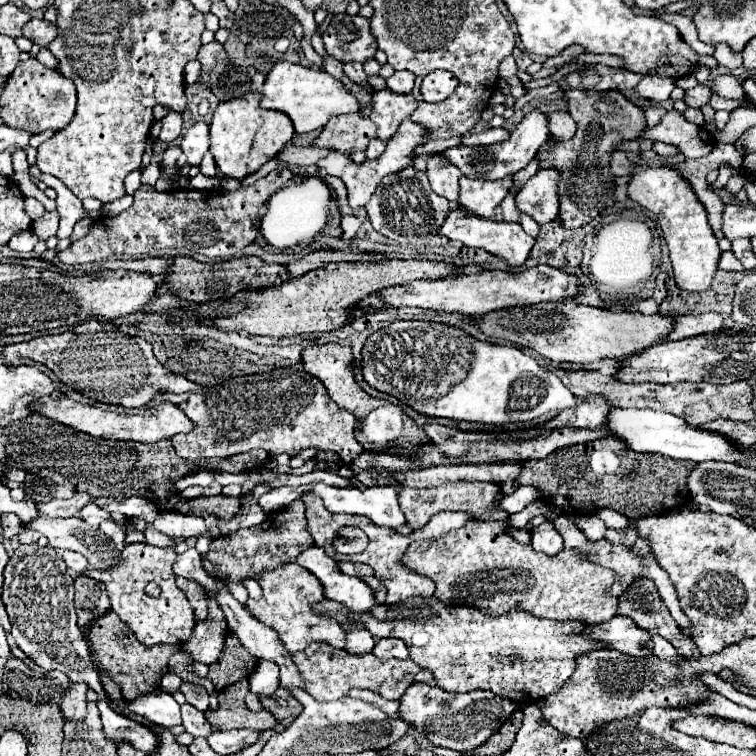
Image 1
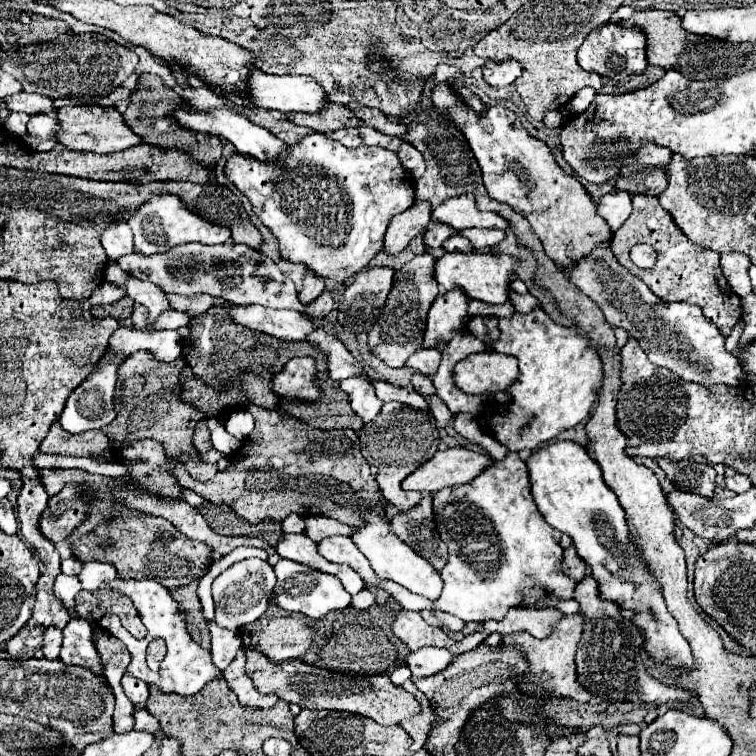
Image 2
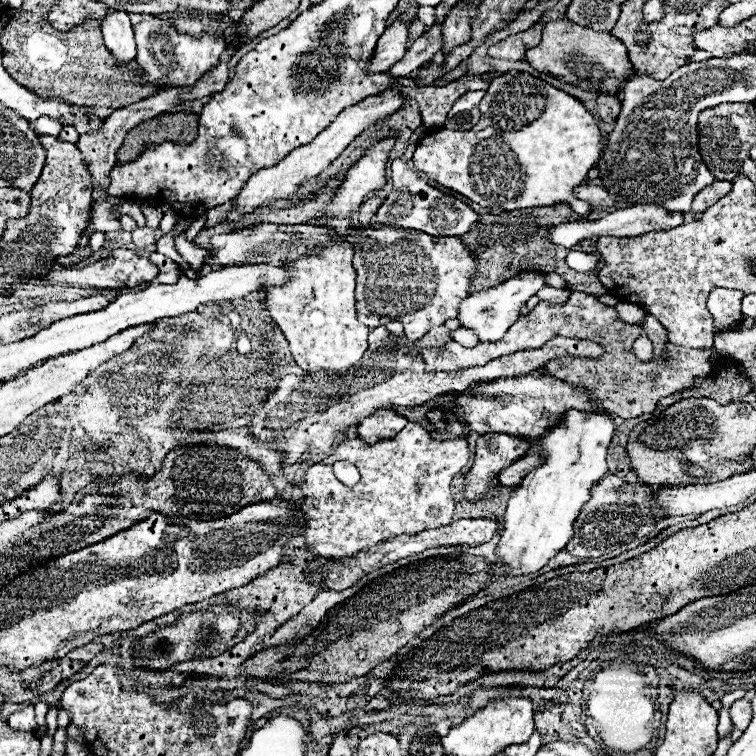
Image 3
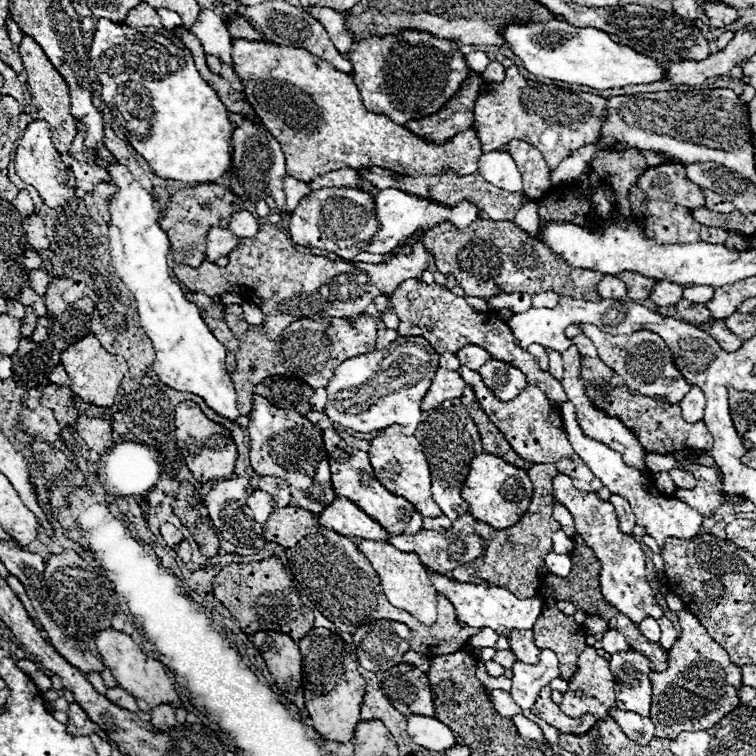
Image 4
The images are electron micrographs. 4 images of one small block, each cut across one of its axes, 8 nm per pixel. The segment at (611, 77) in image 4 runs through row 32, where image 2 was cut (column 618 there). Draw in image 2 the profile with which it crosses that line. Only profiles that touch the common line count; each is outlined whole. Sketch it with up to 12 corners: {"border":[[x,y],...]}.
{"border":[[570,440],[530,456],[532,496],[646,654],[694,670],[688,640],[598,462]]}

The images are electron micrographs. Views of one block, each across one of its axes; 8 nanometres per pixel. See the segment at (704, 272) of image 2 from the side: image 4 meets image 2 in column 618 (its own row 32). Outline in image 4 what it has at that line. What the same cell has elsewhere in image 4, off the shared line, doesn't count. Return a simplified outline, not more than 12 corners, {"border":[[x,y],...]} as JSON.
{"border":[[238,16],[226,22],[230,40],[258,40],[266,36],[248,18]]}

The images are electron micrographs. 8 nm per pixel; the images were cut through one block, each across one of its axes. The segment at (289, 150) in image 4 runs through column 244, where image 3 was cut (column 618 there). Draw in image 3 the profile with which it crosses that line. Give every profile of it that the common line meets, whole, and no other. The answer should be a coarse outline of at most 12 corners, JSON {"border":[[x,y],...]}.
{"border":[[552,20],[526,62],[586,92],[636,72],[608,32]]}

